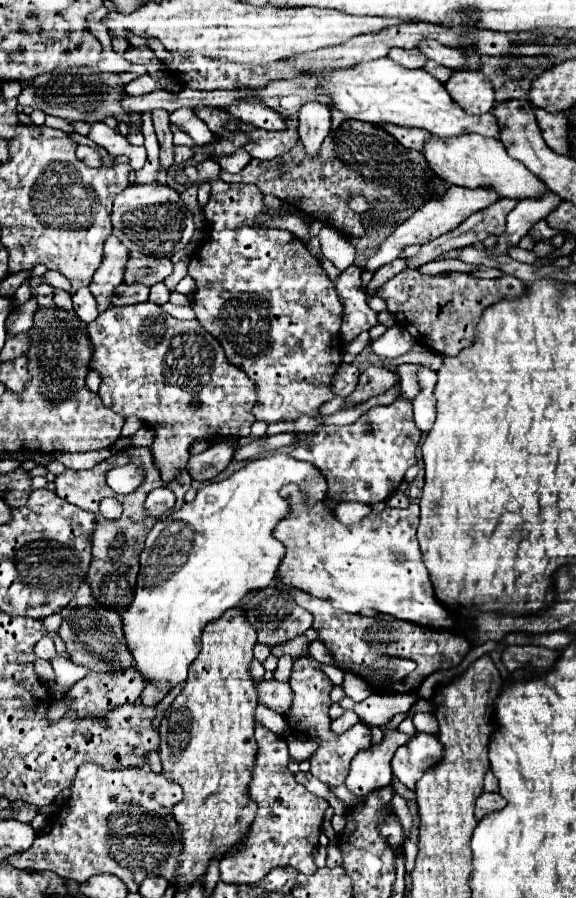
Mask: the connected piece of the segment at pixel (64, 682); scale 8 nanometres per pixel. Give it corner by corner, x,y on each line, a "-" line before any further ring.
60,655
52,661
52,667
54,667
54,673
56,673
56,683
50,689
52,689
52,695
56,699
62,697
62,689
72,687
76,681
80,681
88,673
84,667
74,665
72,661
68,661
68,659
60,657

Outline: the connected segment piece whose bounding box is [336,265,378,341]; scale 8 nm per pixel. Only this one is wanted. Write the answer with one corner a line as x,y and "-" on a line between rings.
348,267
344,273
340,273
336,281
336,291
340,293
340,301
344,305
344,319
342,319
342,337
344,341
352,341
362,331
370,331
374,325
378,325
376,311
370,309
366,301
366,293
362,289
362,269
360,267

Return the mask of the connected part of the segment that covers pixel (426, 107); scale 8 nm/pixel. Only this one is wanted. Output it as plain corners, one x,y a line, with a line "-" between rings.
388,57
360,63
350,69
334,69
328,73
312,73
324,81
320,91
332,97
334,107
350,119
366,123
394,123
402,127
420,127
436,137
458,137
466,133
480,133
484,137
500,139
500,127
492,113
468,115
448,95
444,83
424,69
406,69

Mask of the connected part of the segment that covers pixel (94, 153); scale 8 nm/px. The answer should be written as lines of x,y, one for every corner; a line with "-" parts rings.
80,145
76,149
76,157
86,163
88,167
100,167
102,165
102,155
96,147
86,147
86,145

